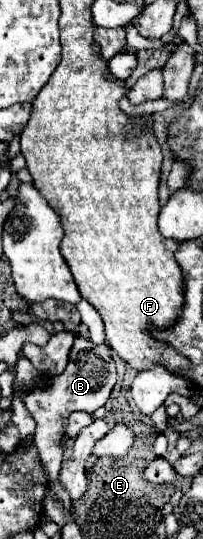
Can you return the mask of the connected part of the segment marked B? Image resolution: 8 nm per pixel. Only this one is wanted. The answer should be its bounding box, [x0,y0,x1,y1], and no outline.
[25,337,117,485]

